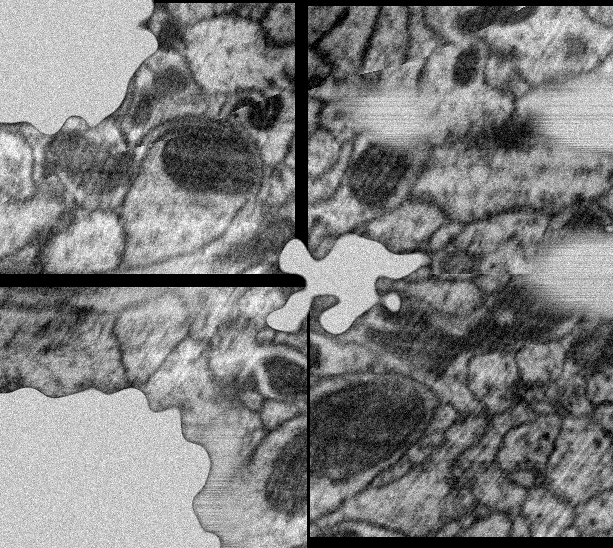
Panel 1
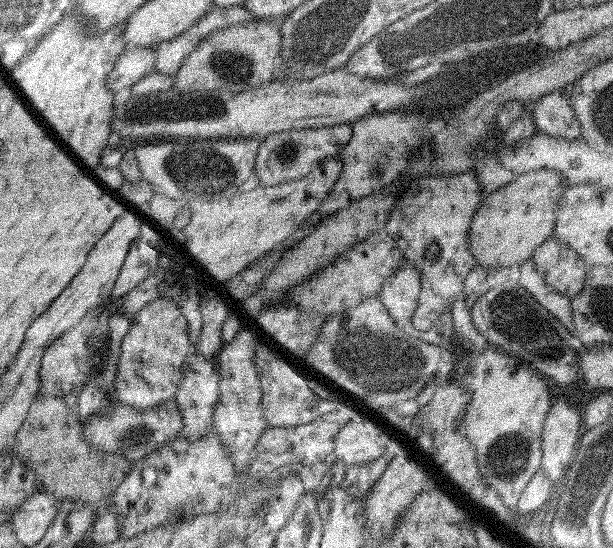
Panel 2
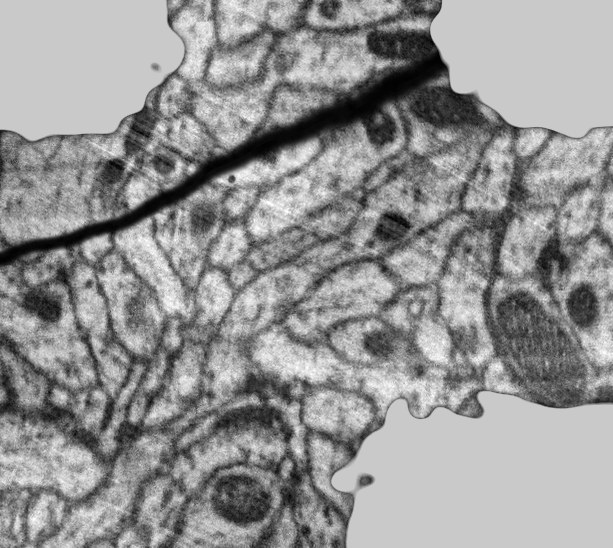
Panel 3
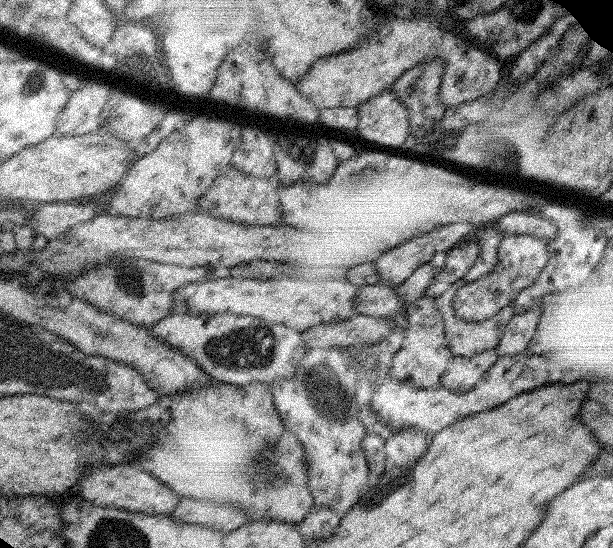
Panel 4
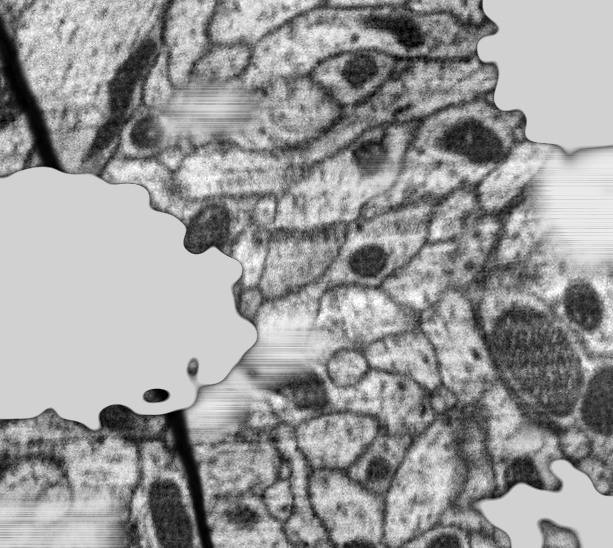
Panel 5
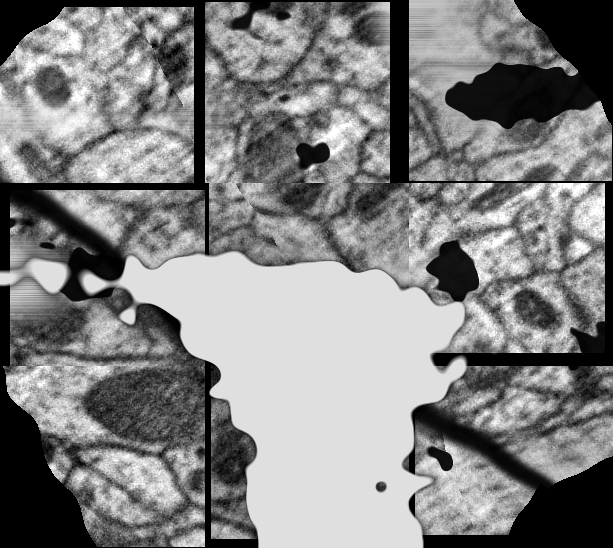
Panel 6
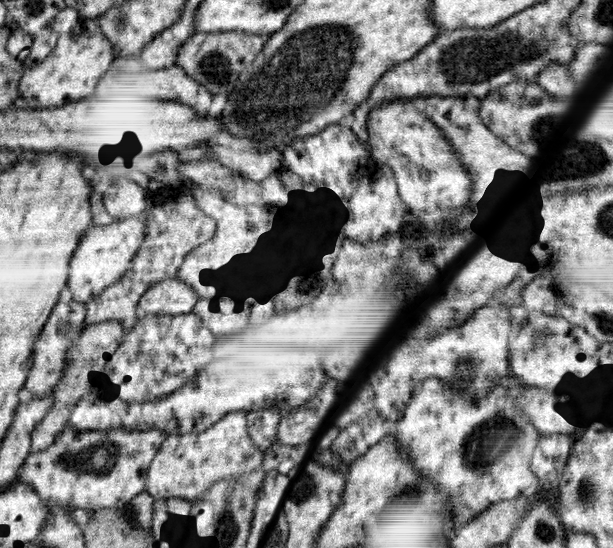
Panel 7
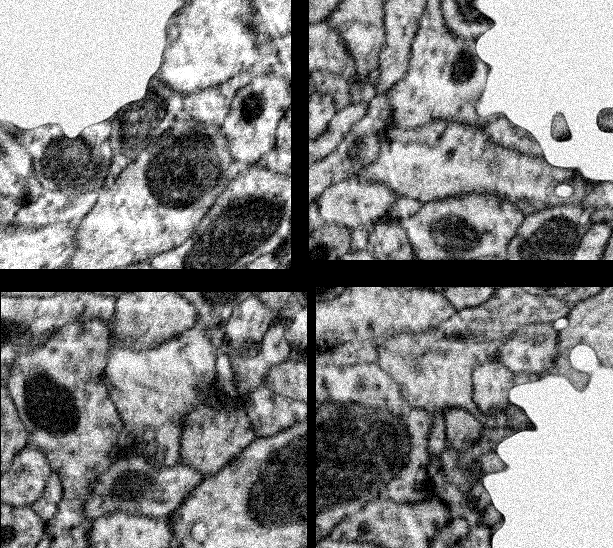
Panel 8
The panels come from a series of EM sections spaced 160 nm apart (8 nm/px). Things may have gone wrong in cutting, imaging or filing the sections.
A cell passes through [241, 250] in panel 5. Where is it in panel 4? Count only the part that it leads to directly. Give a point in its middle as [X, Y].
[378, 300]

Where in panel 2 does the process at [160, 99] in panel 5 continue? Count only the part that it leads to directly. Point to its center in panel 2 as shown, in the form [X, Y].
[134, 65]

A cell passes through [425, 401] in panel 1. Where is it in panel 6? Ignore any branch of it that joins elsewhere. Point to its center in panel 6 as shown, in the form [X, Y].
[153, 401]

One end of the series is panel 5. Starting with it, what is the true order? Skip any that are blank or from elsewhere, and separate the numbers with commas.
5, 3, 4, 2, 6, 7, 8, 1

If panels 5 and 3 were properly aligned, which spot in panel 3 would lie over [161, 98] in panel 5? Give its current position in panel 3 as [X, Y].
[179, 117]

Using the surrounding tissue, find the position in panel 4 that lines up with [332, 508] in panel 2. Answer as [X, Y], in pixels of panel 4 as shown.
[445, 104]

